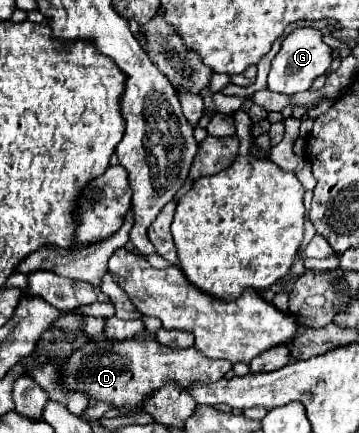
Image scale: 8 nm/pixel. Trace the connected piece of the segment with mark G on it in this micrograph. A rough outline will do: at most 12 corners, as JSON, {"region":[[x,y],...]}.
{"region":[[318,29],[290,33],[268,89],[294,95],[326,73],[332,49]]}

